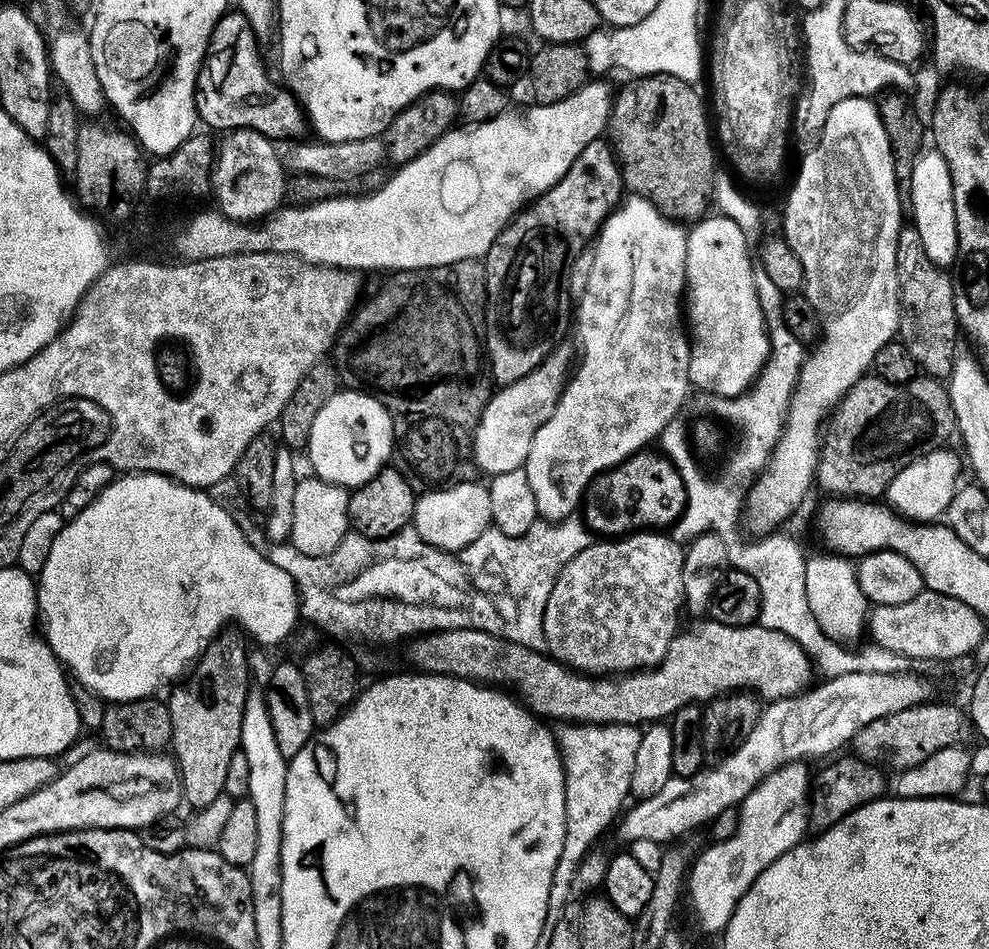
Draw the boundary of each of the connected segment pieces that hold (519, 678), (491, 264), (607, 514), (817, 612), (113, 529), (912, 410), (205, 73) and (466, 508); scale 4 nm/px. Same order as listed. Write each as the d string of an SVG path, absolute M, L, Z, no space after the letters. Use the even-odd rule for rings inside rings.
M711 618L701 620L704 621L694 625L689 632L677 631L662 662L655 668L620 675L578 672L568 667L567 664L560 664L557 660L553 660L544 652L535 652L526 646L518 646L518 642L510 642L486 630L474 630L473 628L442 628L439 632L417 635L407 641L408 660L416 667L413 669L420 674L453 676L459 680L469 680L471 684L499 686L513 693L520 692L519 699L537 717L574 724L647 726L653 722L663 721L665 718L671 718L684 704L709 702L721 694L747 690L759 697L761 701L771 702L787 696L797 696L799 692L805 691L813 683L812 661L802 646L786 634L766 629L759 622L739 628L738 626L722 626L722 622Z
M604 138L590 142L590 146L586 146L586 150L582 150L582 154L578 154L578 158L574 158L570 170L566 170L566 174L562 174L562 178L557 184L550 186L550 190L540 193L531 204L513 216L511 222L498 234L498 238L490 246L488 253L483 256L486 307L484 309L484 323L482 325L482 348L486 353L487 371L497 385L513 384L518 382L518 378L526 378L526 374L530 374L539 364L544 363L544 359L547 356L551 356L561 341L563 341L560 339L564 336L564 327L567 324L569 327L570 320L569 317L567 320L566 317L560 316L559 304L560 292L562 296L562 289L566 284L566 273L569 271L570 253L577 254L584 248L589 247L590 242L595 241L600 228L604 224L604 219L616 209L617 204L621 203L622 195L620 196L620 192L623 193L624 191L624 179L620 177L620 165L616 163L616 153L612 151L612 145Z
M652 451L637 452L617 468L601 472L588 485L582 501L582 519L597 537L619 538L641 530L664 530L675 525L684 515L687 483L680 477L680 469L668 457Z
M835 554L823 555L809 555L805 562L806 599L810 613L814 614L822 633L832 640L849 642L858 639L860 635L863 637L870 601L862 594L862 586L858 586L856 564L851 559Z
M134 472L117 475L116 479L106 486L106 490L102 490L102 494L98 494L94 502L90 502L90 506L86 506L76 517L64 523L58 538L54 538L54 546L50 546L46 566L42 566L38 573L36 603L44 639L48 641L50 650L65 669L73 677L76 675L80 679L80 684L84 687L81 689L105 702L146 700L159 693L156 691L167 680L175 681L183 677L193 661L203 652L205 644L229 626L235 625L232 624L235 620L241 624L239 627L249 637L252 635L260 644L280 644L295 630L296 620L301 619L300 597L295 582L290 578L290 574L286 574L286 570L274 566L274 562L270 562L263 551L259 552L242 533L236 532L236 520L228 511L225 505L216 504L207 491L187 488L185 484L180 484L169 476L159 476L153 472Z
M865 374L854 387L849 390L840 403L832 409L826 420L826 427L822 432L822 443L820 446L820 463L816 465L815 483L820 484L820 488L824 494L839 494L844 498L880 498L887 493L888 481L892 479L896 472L906 467L912 460L920 459L924 455L930 454L936 449L943 449L949 442L948 435L953 435L956 427L956 419L954 418L954 410L952 403L948 397L948 389L939 379L917 378L906 382L905 384L891 384L882 378L878 378L875 374Z
M229 10L208 39L208 49L196 74L194 112L208 128L227 134L238 128L249 128L273 142L295 141L306 132L306 113L295 98L276 100L276 84L260 66L256 54L258 41L248 20L238 10Z
M480 482L455 484L453 488L437 488L417 495L416 509L412 524L417 534L430 546L441 548L443 552L456 552L470 546L478 534L482 534L492 524L490 494Z

